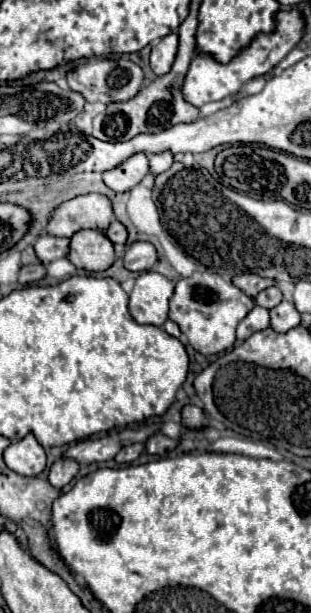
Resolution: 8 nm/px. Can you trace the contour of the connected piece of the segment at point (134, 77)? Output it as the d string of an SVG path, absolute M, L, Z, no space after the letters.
M95 59L95 61L81 63L79 67L71 69L67 73L67 83L73 91L81 93L85 101L107 105L113 101L127 101L135 97L135 93L143 85L143 77L141 77L141 69L127 59Z

